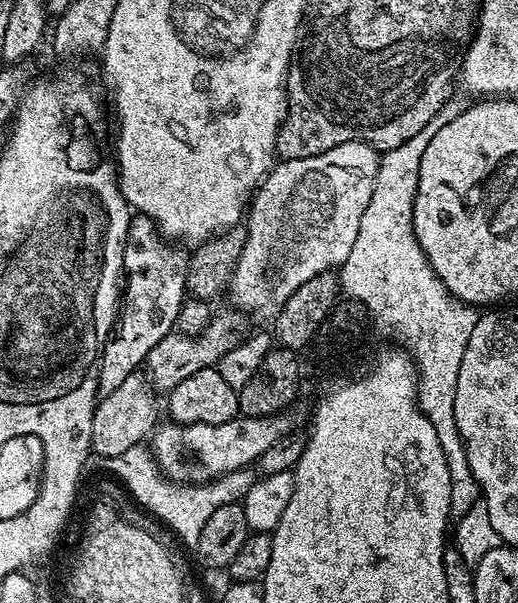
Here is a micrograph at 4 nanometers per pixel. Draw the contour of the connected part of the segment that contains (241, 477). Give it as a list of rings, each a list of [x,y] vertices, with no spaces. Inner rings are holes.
[[[139,445],[132,449],[124,449],[124,453],[116,453],[106,461],[106,467],[114,474],[113,478],[125,481],[129,475],[138,475],[134,479],[136,486],[142,490],[142,499],[150,503],[149,514],[161,521],[187,548],[193,549],[200,537],[200,529],[204,529],[204,521],[220,509],[220,505],[228,505],[242,500],[254,482],[249,470],[241,469],[221,475],[213,482],[197,485],[179,485],[165,478],[155,463],[154,457],[145,446]]]

